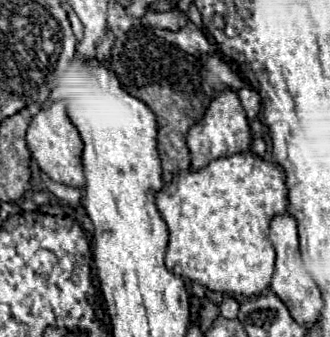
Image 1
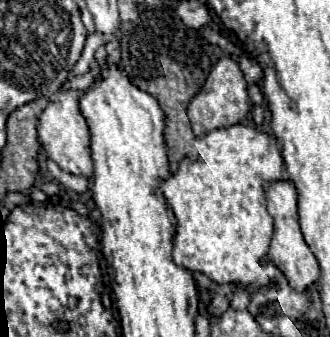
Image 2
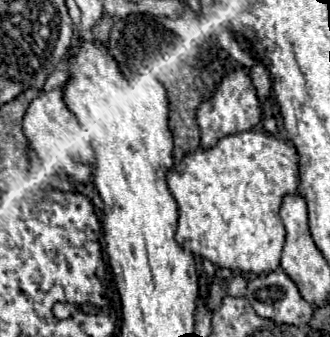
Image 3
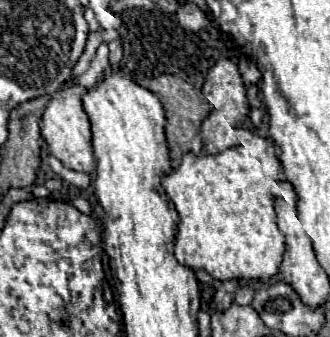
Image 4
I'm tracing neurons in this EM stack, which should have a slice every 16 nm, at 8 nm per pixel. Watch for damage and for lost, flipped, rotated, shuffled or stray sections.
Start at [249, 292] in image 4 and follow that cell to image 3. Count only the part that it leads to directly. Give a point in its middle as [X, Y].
[239, 288]

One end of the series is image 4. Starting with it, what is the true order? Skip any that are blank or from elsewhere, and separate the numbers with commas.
4, 2, 1, 3

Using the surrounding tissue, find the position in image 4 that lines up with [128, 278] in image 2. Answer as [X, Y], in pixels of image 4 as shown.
[130, 275]

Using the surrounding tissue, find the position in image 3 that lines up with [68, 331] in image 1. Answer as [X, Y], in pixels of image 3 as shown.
[78, 307]

